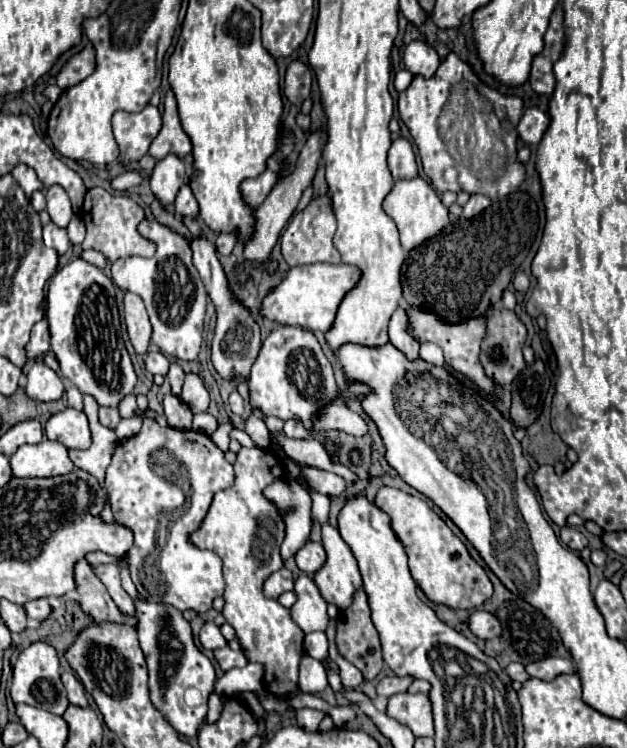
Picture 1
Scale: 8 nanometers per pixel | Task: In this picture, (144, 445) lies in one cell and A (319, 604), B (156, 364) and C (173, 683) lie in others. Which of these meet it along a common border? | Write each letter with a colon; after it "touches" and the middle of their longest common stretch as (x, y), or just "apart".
A: apart
B: apart
C: touches (165, 604)

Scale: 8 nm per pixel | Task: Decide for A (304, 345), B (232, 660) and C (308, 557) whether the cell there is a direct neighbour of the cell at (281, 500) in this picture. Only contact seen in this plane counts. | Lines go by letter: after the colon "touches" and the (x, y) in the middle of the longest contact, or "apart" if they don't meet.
A: apart
B: apart
C: touches (300, 547)

